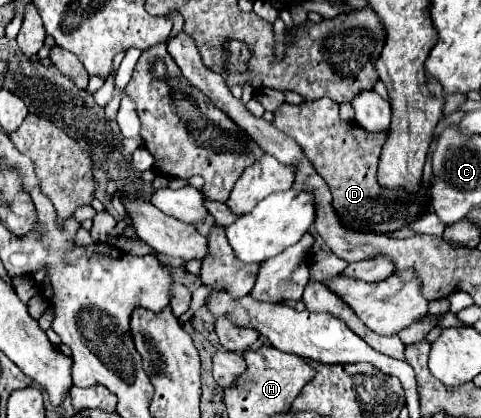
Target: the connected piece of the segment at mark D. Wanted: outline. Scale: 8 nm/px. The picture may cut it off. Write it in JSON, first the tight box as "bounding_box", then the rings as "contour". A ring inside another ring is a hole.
{"bounding_box":[274,98,428,232],"contour":[[[320,98],[314,102],[302,102],[302,104],[282,104],[278,108],[278,116],[274,118],[274,124],[278,130],[294,138],[306,158],[312,162],[316,172],[326,180],[334,202],[332,206],[336,208],[340,220],[344,226],[360,232],[394,232],[400,230],[402,226],[408,226],[416,216],[418,210],[422,210],[424,200],[422,196],[428,194],[424,186],[420,192],[410,194],[404,190],[384,190],[376,182],[376,168],[378,168],[378,158],[382,144],[386,140],[386,132],[366,132],[364,128],[356,124],[346,124],[340,122],[338,116],[338,104]]]}

